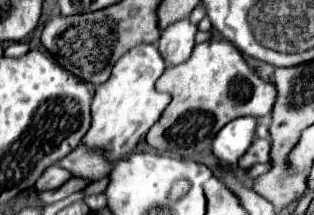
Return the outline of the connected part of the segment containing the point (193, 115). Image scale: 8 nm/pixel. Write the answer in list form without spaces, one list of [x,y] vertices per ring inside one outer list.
[[[209,40],[197,44],[187,62],[165,68],[157,80],[159,92],[171,94],[171,104],[147,132],[145,142],[157,152],[181,160],[197,158],[211,148],[215,134],[231,120],[241,116],[269,116],[275,102],[275,86],[263,82],[229,42]]]

